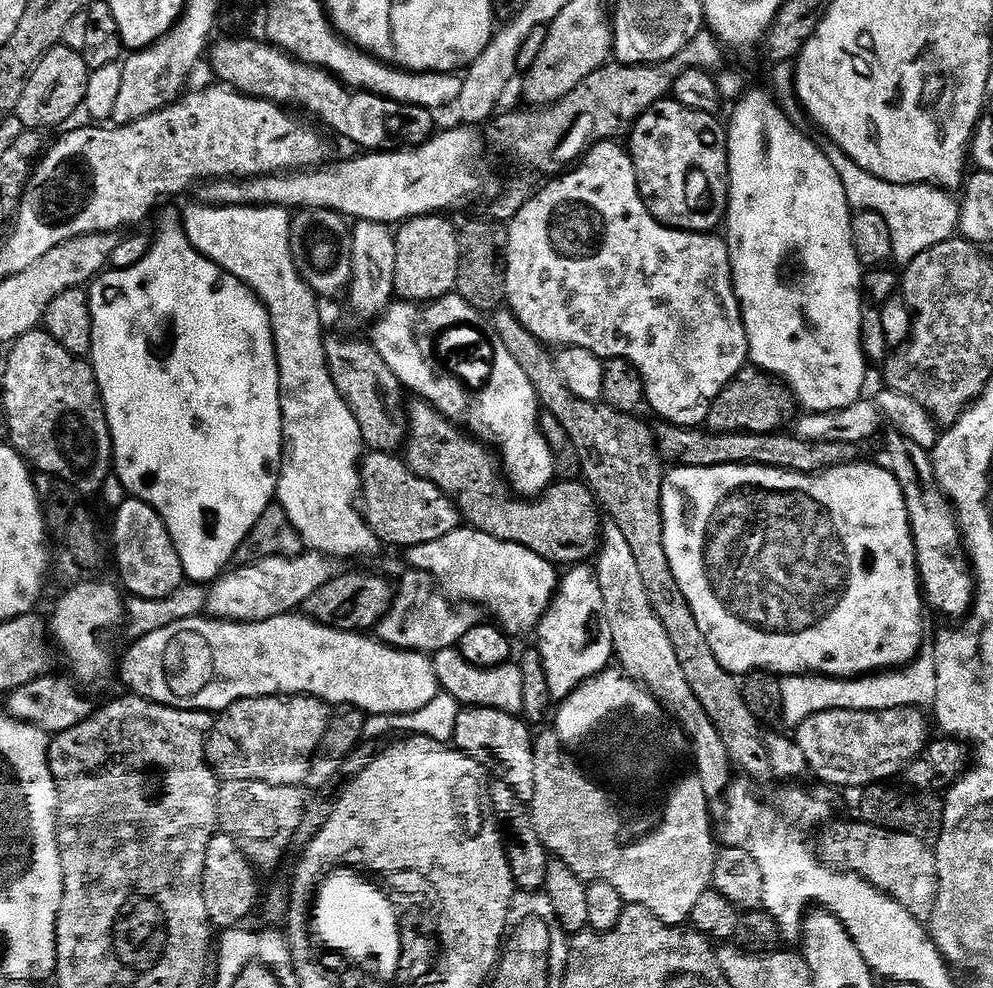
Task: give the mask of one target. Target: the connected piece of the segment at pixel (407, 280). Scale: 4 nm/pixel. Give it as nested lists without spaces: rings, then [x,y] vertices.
[[[444,214],[411,216],[395,229],[395,295],[404,302],[431,302],[456,292],[458,278],[458,228]]]

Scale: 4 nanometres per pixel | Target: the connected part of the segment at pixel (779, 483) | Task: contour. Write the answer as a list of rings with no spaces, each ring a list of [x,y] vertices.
[[[849,462],[837,464],[832,468],[825,468],[823,472],[787,472],[781,468],[767,468],[762,464],[723,464],[722,466],[672,466],[665,471],[662,482],[662,522],[664,523],[664,545],[666,558],[670,558],[670,570],[674,570],[674,578],[678,578],[678,586],[682,586],[682,594],[686,594],[686,602],[690,602],[690,610],[694,610],[694,618],[698,618],[698,630],[706,634],[710,642],[710,650],[714,650],[714,658],[722,662],[727,672],[747,674],[753,670],[767,670],[781,677],[798,676],[801,674],[819,674],[837,678],[855,678],[865,674],[876,674],[881,670],[895,670],[903,665],[912,663],[916,659],[920,648],[920,631],[924,628],[924,612],[926,604],[922,599],[922,585],[920,572],[916,568],[916,551],[914,538],[908,521],[906,498],[902,494],[902,486],[894,478],[894,474],[887,467],[876,464],[860,464]]]

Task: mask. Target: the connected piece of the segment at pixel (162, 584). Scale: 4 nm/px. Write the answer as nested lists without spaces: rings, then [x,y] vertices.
[[[124,498],[116,508],[116,521],[112,524],[112,544],[116,547],[116,568],[120,571],[119,583],[133,596],[142,598],[164,598],[180,584],[185,583],[184,567],[174,550],[174,542],[162,522],[162,518],[146,502],[135,498]]]

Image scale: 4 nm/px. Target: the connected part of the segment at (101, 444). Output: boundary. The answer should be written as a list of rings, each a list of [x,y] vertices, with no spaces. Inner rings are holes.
[[[46,330],[26,332],[19,343],[28,344],[24,352],[4,364],[2,411],[12,447],[36,472],[62,478],[81,493],[102,487],[114,468],[112,435],[91,363],[70,354]]]

